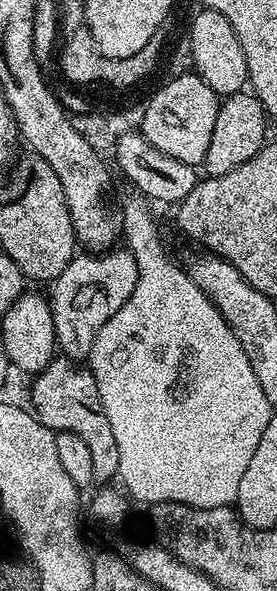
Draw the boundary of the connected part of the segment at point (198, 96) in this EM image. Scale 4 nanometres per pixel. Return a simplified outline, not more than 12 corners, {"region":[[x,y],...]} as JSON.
{"region":[[194,73],[146,100],[141,134],[202,164],[220,96]]}

